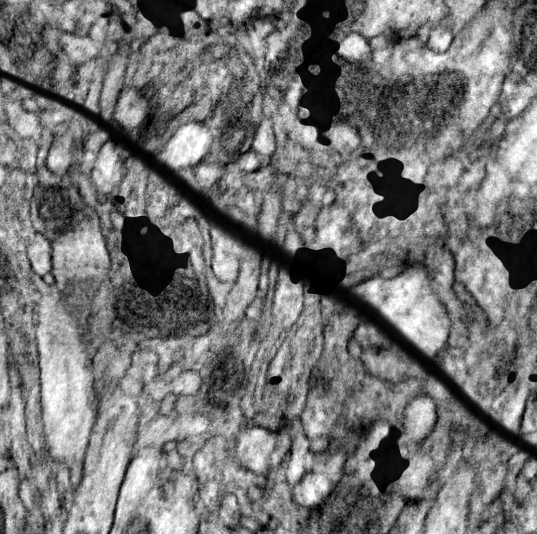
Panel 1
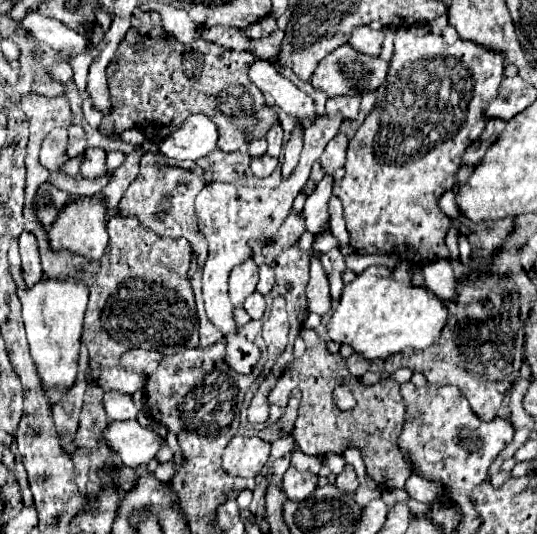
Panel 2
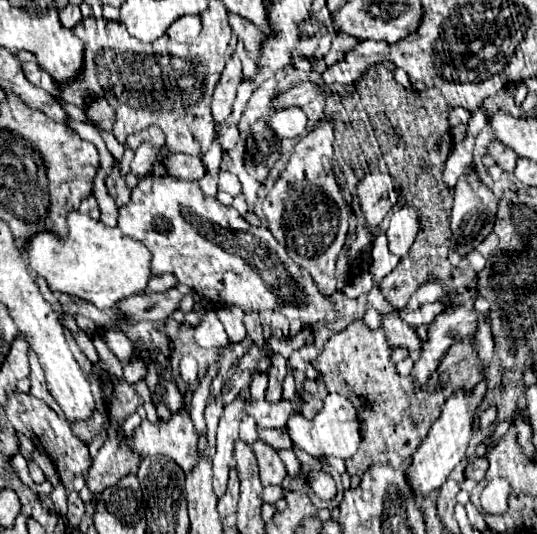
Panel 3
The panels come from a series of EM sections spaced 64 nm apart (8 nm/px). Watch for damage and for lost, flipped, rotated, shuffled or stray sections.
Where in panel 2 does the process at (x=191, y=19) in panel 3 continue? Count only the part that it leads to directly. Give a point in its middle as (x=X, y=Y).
(x=371, y=43)

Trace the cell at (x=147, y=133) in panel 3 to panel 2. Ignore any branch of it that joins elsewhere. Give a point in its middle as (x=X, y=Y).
(x=348, y=105)

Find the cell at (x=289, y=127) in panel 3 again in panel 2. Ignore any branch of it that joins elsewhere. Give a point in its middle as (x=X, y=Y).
(x=199, y=136)

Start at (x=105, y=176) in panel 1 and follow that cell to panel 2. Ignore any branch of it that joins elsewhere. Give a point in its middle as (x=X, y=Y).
(x=94, y=158)

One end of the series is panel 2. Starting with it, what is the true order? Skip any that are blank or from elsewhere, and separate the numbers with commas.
2, 1, 3

